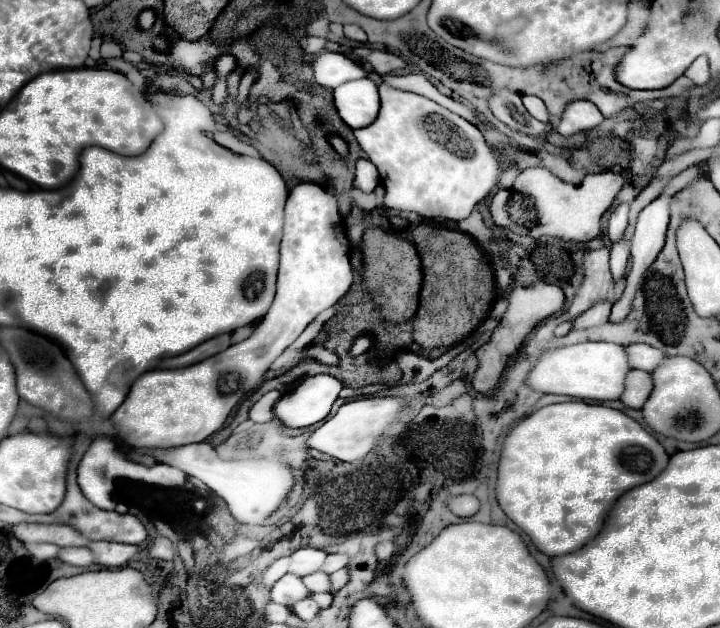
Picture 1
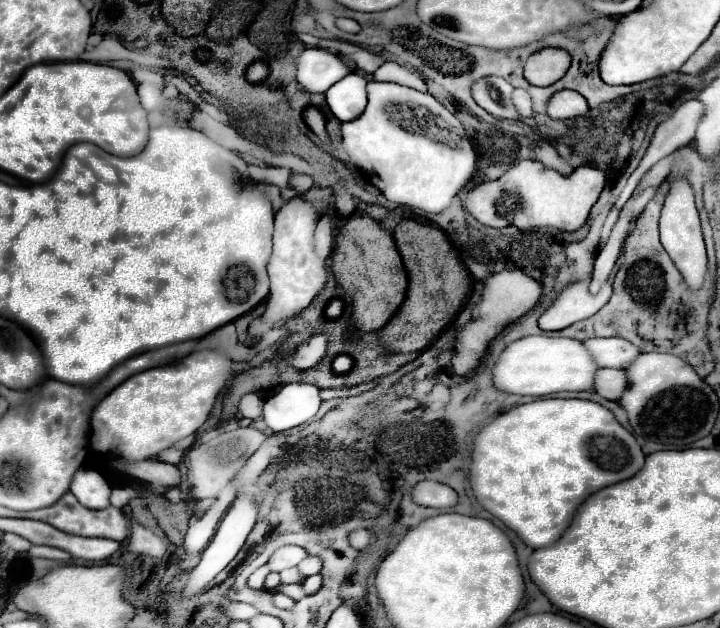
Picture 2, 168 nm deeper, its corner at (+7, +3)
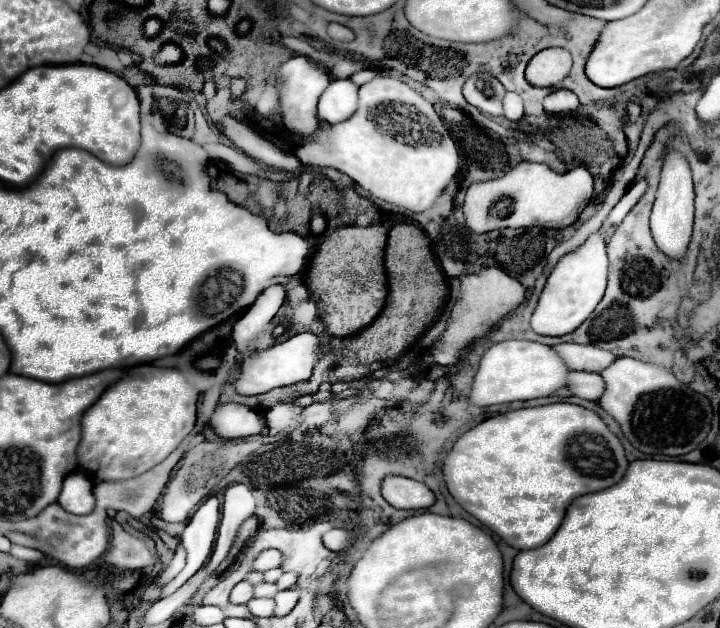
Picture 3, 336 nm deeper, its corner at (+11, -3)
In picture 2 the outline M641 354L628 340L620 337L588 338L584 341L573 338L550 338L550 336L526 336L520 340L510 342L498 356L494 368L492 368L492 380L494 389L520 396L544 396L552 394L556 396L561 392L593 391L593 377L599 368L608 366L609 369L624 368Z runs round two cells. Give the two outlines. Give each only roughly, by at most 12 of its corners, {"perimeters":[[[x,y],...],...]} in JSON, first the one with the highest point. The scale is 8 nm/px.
{"perimeters":[[[526,336],[492,368],[520,396],[593,391],[581,341]],[[620,337],[581,341],[596,366],[624,368],[640,351]]]}

